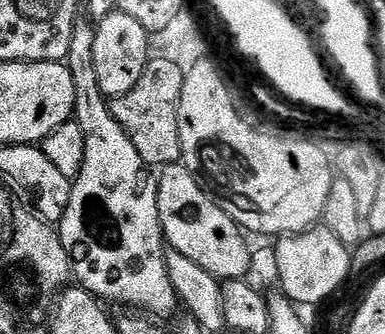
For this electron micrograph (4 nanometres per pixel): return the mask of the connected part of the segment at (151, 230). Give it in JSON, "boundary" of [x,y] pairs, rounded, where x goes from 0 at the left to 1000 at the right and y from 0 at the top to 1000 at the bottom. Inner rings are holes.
{"boundary":[[[210,54],[190,75],[177,198],[184,234],[195,234],[195,329],[190,344],[216,389],[226,449],[216,461],[216,509],[205,509],[184,569],[184,605],[153,674],[153,704],[184,781],[184,814],[197,847],[265,901],[296,898],[327,910],[327,925],[364,928],[408,952],[431,952],[465,922],[455,868],[444,856],[439,811],[429,793],[434,734],[418,692],[418,656],[408,626],[408,539],[387,530],[390,506],[371,485],[351,425],[299,365],[283,326],[286,302],[257,269],[247,225],[247,72],[239,57]]]}

